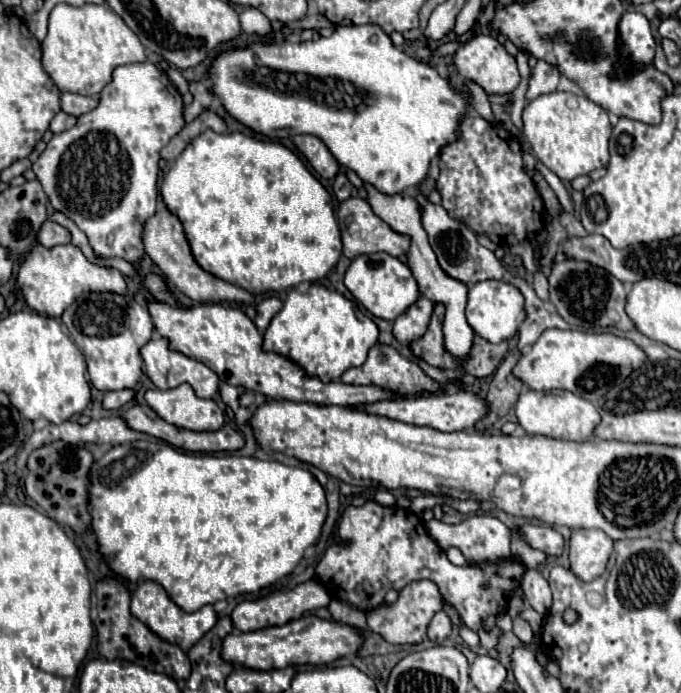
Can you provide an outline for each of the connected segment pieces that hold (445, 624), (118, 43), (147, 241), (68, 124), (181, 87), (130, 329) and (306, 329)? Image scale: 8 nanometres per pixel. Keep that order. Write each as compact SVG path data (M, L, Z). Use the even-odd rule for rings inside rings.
M440 611L434 615L434 619L428 627L428 639L436 645L442 645L442 641L448 639L450 631L452 631L452 621L448 619L448 615L444 611Z
M58 3L50 11L48 35L42 41L42 67L60 91L94 97L110 83L114 67L128 65L128 63L138 63L138 61L146 61L146 49L138 41L136 33L108 5L86 3L86 5L74 7L74 5L68 5L68 3Z
M168 209L158 211L154 217L150 217L144 225L144 249L146 253L152 257L152 261L160 267L160 271L166 275L166 279L184 295L188 295L192 301L196 303L222 303L222 301L230 301L230 303L254 303L254 295L248 293L242 287L236 287L228 281L218 279L216 275L204 271L196 261L194 255L190 251L186 233L182 229L182 223L178 221L178 217L174 217Z
M60 111L60 113L52 119L52 123L50 123L50 131L52 131L52 133L62 133L62 131L72 129L74 125L76 125L76 119L74 119L72 115L66 115L64 111Z
M171 68L167 70L168 78L171 83L178 89L178 91L183 95L189 91L188 82L177 68Z
M84 293L80 295L64 313L62 323L68 327L70 337L76 341L78 349L86 355L90 381L98 391L118 391L134 389L142 375L142 357L140 349L152 337L152 317L146 307L128 295L116 293ZM94 329L122 329L114 335L96 333Z
M310 285L306 293L290 289L284 307L276 313L264 333L264 349L282 353L296 361L308 375L318 375L324 383L338 381L350 367L360 367L368 351L378 341L378 327L372 319L360 321L354 303L342 293L324 285Z

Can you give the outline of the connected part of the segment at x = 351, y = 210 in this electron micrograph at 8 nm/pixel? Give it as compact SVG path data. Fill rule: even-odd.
M350 197L350 199L342 201L340 207L338 207L338 211L336 211L336 217L338 217L340 231L342 231L344 255L348 259L354 259L354 257L364 255L364 253L376 253L376 251L384 251L384 253L390 253L394 257L404 257L406 251L410 249L410 237L402 235L402 233L396 233L394 229L390 229L390 225L386 225L372 211L372 207L368 205L368 201L360 199L360 197Z

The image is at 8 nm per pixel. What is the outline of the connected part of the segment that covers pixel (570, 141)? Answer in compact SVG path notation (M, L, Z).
M554 91L532 99L522 113L524 137L530 143L534 155L554 171L562 181L572 181L578 175L588 175L608 163L608 139L610 121L608 111L588 101L588 97Z

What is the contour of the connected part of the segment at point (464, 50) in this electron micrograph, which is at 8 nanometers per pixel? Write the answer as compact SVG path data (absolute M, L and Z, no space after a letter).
M474 35L470 41L462 43L454 53L454 67L460 77L480 85L486 95L504 95L512 93L520 83L520 73L516 59L506 53L506 49L490 35Z

